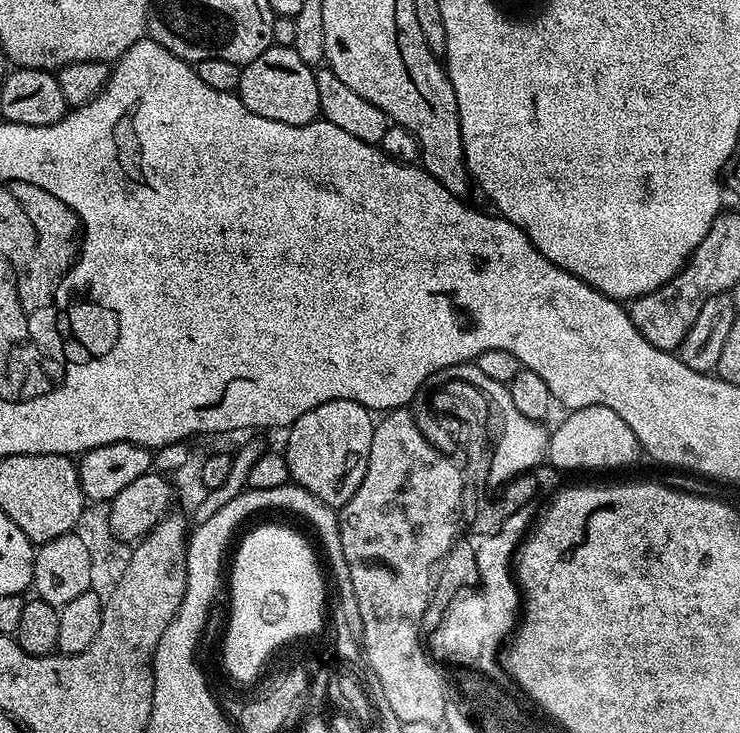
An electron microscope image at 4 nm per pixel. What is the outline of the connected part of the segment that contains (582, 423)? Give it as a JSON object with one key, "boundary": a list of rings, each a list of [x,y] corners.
{"boundary":[[[606,406],[574,408],[568,417],[548,437],[547,463],[556,470],[562,468],[624,468],[642,456],[642,449],[634,430]]]}

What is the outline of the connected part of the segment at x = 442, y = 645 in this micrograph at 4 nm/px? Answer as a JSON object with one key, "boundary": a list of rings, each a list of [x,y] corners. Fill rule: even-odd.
{"boundary":[[[467,585],[460,589],[445,605],[440,624],[428,636],[428,652],[433,661],[438,664],[460,664],[456,666],[462,668],[492,663],[500,644],[502,648],[511,635],[506,628],[500,632],[500,612],[496,610],[496,604],[490,602],[490,590],[484,585]]]}

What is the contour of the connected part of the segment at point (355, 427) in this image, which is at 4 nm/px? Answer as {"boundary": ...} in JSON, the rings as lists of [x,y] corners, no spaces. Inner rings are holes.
{"boundary":[[[335,400],[314,406],[287,429],[288,445],[282,448],[290,466],[291,483],[302,486],[322,502],[337,510],[343,508],[362,486],[370,458],[374,416],[353,400]]]}

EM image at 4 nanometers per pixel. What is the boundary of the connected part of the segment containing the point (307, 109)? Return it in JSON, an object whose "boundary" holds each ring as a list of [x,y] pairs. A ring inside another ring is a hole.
{"boundary":[[[267,48],[254,58],[254,62],[243,65],[238,95],[246,110],[262,114],[262,118],[270,118],[274,122],[286,122],[286,126],[310,124],[320,116],[318,82],[313,65],[302,62],[292,48]]]}

